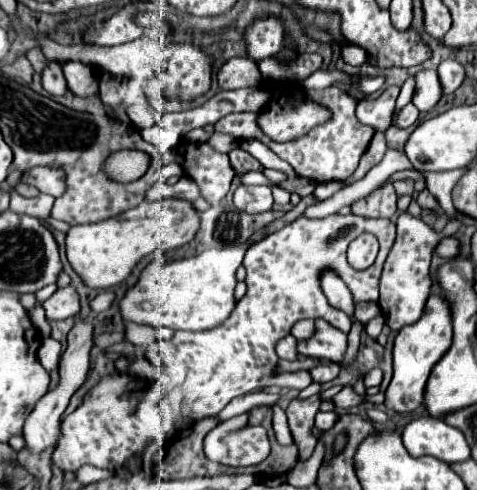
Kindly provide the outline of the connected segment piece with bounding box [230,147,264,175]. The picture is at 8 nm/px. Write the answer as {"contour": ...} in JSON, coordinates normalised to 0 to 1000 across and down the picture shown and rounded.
{"contour":[[[503,300],[482,312],[482,333],[486,333],[486,341],[495,345],[495,357],[520,353],[520,349],[549,349],[549,345],[553,345],[553,341],[545,337],[545,329],[537,329],[524,312],[507,308]]]}

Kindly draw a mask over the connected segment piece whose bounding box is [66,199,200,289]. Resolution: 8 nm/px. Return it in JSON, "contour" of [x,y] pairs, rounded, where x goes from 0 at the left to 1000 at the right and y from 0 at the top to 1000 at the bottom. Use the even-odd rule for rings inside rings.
{"contour":[[[348,406],[348,410],[298,410],[289,422],[231,443],[205,455],[155,459],[138,476],[138,524],[164,565],[189,590],[226,590],[235,582],[256,578],[285,537],[323,516],[327,508],[356,512],[377,500],[390,500],[407,488],[419,459],[419,435],[403,427],[398,410],[382,406]],[[289,443],[289,447],[260,447]]]}

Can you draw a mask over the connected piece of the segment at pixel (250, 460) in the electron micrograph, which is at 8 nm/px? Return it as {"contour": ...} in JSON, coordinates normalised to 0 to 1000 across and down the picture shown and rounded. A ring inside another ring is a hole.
{"contour":[[[516,843],[486,851],[432,888],[428,924],[440,941],[478,953],[541,949],[562,933],[558,876],[520,871]]]}

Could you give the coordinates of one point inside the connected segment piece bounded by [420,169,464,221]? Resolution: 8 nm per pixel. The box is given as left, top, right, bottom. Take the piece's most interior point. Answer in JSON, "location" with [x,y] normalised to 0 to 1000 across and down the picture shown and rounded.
{"location":[922,373]}

